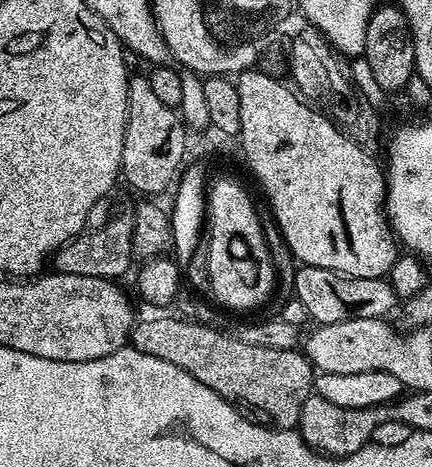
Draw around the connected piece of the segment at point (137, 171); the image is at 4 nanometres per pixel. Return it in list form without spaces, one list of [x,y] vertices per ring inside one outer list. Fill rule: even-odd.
[[[149,75],[130,76],[128,90],[128,114],[126,115],[126,134],[124,136],[124,154],[122,155],[123,181],[127,180],[138,192],[147,192],[147,197],[154,198],[157,192],[175,183],[182,159],[186,156],[186,135],[188,129],[181,115],[175,109],[164,106],[160,98],[152,91]]]

